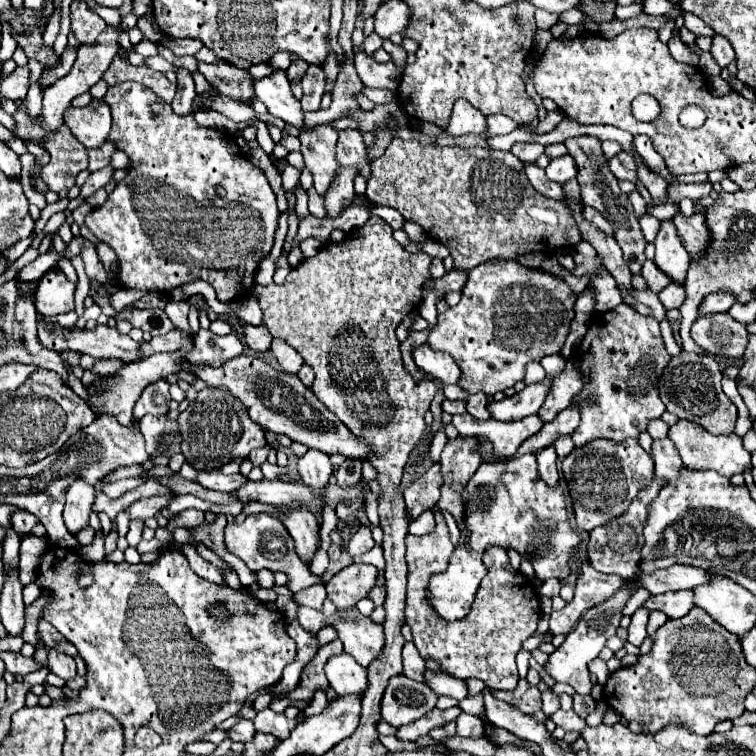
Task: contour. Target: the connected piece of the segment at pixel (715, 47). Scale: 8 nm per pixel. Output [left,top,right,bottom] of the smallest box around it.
[710,35,734,67]

